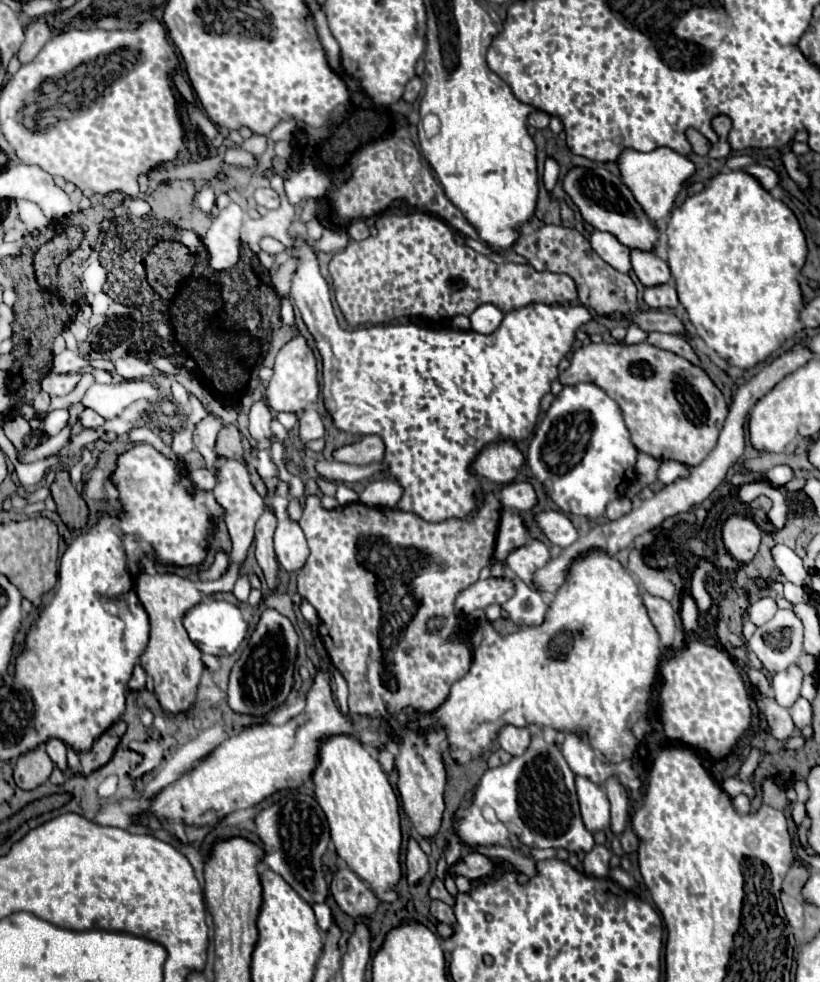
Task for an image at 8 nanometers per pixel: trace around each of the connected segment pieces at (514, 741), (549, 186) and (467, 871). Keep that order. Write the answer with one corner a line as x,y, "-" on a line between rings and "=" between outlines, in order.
502,726
498,734
498,744
512,756
520,756
530,744
530,732
518,726
=
548,157
544,163
543,184
546,190
551,192
558,182
560,175
559,164
551,157
=
478,852
466,854
466,856
456,864
456,872
464,874
466,878
470,878
470,880
474,880
474,882
492,876
494,870
496,870
496,864
494,864
490,858
478,854

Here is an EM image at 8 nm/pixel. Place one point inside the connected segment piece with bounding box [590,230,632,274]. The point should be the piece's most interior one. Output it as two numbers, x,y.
607,247

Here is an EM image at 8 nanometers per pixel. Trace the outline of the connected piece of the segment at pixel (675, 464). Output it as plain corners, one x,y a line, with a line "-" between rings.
663,460
660,462
658,469
658,480
664,484
672,484
676,478
686,476
688,474
688,466
675,460

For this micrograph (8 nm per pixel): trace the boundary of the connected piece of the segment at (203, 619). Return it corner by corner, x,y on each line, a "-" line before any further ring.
204,600
198,602
196,606
192,606
192,610
188,610
188,614
184,614
182,620
190,640
206,654
214,654
214,656
226,656
226,654
234,654
236,648
240,646
240,642
246,636
246,622
238,610
238,606
230,604
230,602
222,602
222,600

